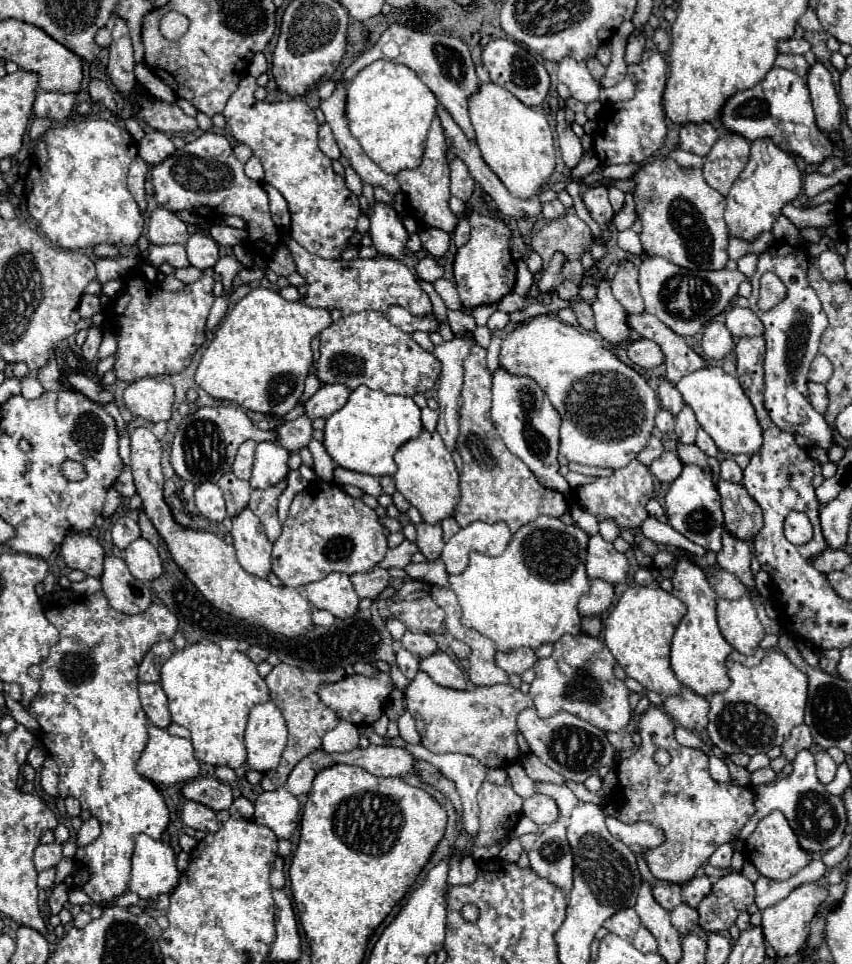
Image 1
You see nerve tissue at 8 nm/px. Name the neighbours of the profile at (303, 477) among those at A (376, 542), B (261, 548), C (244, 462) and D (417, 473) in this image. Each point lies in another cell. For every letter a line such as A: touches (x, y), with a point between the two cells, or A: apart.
A: touches (295, 495)
B: apart
C: apart
D: apart

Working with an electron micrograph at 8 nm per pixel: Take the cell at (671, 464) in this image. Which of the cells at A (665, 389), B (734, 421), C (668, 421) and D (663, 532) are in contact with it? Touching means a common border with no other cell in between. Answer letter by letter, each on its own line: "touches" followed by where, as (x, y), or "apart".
A: apart
B: apart
C: apart
D: apart

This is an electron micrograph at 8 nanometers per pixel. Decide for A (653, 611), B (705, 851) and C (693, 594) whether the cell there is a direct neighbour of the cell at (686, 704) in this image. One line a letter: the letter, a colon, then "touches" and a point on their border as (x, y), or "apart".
A: touches (676, 694)
B: touches (665, 711)
C: touches (695, 691)

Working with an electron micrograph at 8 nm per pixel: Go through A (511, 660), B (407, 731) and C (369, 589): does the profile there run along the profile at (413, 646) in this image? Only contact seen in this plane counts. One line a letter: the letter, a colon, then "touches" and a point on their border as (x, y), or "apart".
A: apart
B: apart
C: apart

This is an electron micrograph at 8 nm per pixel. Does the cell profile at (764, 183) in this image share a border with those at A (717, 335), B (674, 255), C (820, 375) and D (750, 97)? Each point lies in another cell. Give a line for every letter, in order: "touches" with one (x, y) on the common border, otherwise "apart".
A: apart
B: touches (724, 218)
C: apart
D: touches (777, 146)

